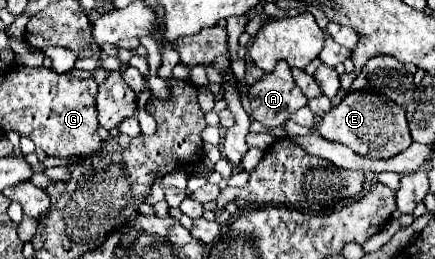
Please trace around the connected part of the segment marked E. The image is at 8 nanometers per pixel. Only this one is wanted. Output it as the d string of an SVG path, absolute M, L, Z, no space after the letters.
M363 90L349 92L337 106L333 106L327 114L323 114L319 134L327 140L349 146L359 156L371 156L371 158L391 158L403 152L413 142L405 120L405 110L391 100L381 100L377 94Z

